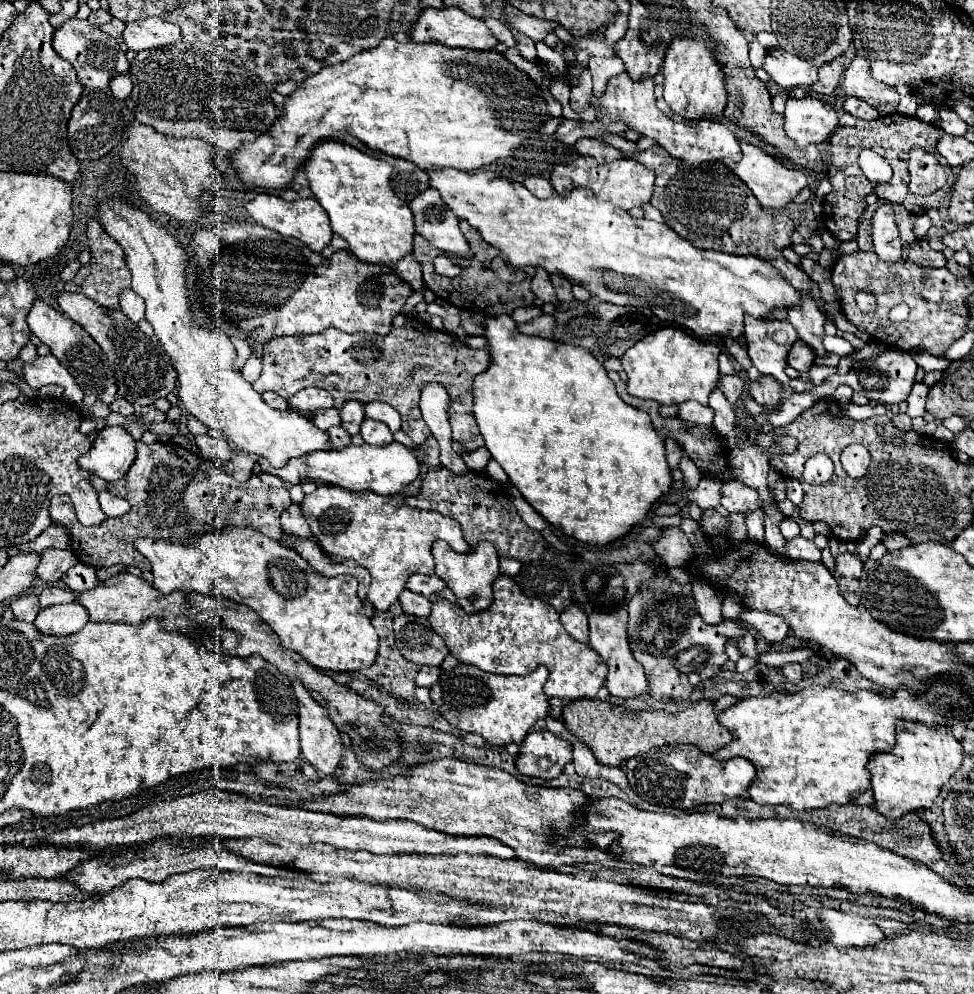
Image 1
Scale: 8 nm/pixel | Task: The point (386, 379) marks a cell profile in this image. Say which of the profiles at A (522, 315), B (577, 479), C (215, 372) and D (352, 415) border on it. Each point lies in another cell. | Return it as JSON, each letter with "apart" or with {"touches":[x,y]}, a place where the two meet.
{"A":"apart","B":{"touches":[472,397]},"C":{"touches":[255,389]},"D":{"touches":[355,399]}}

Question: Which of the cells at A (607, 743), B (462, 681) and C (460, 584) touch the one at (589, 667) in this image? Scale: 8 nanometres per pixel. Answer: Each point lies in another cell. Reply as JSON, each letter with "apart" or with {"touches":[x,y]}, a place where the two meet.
{"A":{"touches":[580,698]},"B":{"touches":[513,675]},"C":{"touches":[486,608]}}

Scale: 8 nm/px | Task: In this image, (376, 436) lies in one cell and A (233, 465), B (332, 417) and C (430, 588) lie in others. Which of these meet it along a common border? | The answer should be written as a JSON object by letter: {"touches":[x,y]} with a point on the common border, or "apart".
{"A":"apart","B":"apart","C":"apart"}

